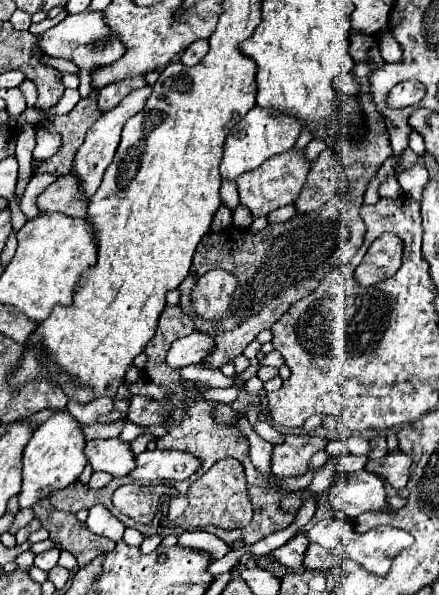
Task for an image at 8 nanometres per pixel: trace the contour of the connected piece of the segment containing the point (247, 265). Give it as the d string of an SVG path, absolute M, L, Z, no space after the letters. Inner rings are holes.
M352 31L350 53L356 61L354 75L358 77L358 81L362 85L360 101L362 101L364 115L366 115L368 135L364 141L360 141L356 145L350 145L350 141L336 145L336 153L342 155L342 165L344 165L344 171L348 177L348 191L344 195L334 197L318 211L294 215L290 221L280 223L280 225L268 225L262 233L250 233L248 229L230 227L228 231L208 233L196 247L196 253L192 259L192 269L178 287L180 307L188 305L188 291L190 291L190 287L194 287L198 277L216 267L231 271L238 276L238 286L243 284L245 289L244 295L240 295L238 301L234 303L234 313L222 323L206 323L204 319L192 315L196 331L206 333L214 339L214 349L212 349L210 357L206 357L206 361L202 363L204 367L220 369L224 363L228 363L236 355L240 355L244 351L244 347L248 343L252 343L260 331L270 329L272 323L278 321L278 317L282 313L286 313L286 309L292 303L306 297L308 293L312 293L326 273L330 273L338 265L348 263L364 241L366 229L358 215L360 207L364 205L362 195L364 195L368 181L374 177L374 173L386 161L386 157L392 153L392 147L390 147L390 135L388 135L388 127L386 127L382 113L376 109L368 109L368 107L374 107L374 101L370 97L368 75L372 69L384 65L382 57L380 57L380 49L378 49L378 39Z

